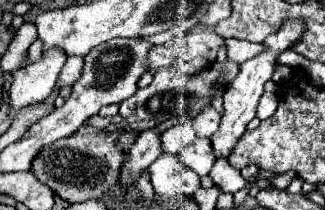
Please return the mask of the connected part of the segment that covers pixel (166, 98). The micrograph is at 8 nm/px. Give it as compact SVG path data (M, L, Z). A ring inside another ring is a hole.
M227 59L223 65L213 63L211 67L207 67L197 77L187 77L173 67L171 69L159 69L155 73L155 79L147 87L137 89L135 95L131 95L129 99L125 99L121 103L119 113L121 113L121 117L127 119L127 129L131 129L131 131L143 131L143 129L155 127L163 121L179 119L187 113L191 117L195 117L205 105L211 103L211 85L221 77L221 73L225 73L225 79L231 81L237 75L237 71L239 71L239 65L231 59Z

